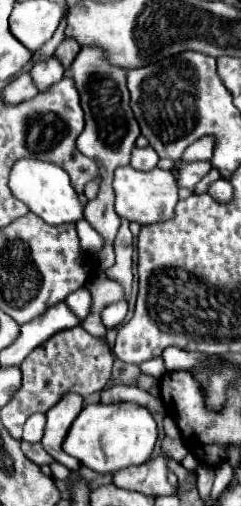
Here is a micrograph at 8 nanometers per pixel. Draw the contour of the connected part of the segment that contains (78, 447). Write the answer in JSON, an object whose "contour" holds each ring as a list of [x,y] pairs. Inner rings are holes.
{"contour":[[[95,403],[83,407],[77,415],[63,441],[63,451],[97,473],[117,473],[125,467],[149,461],[155,441],[157,423],[145,407],[135,403]]]}

